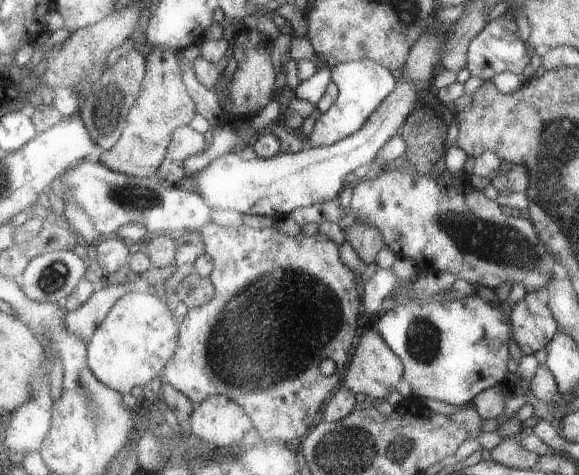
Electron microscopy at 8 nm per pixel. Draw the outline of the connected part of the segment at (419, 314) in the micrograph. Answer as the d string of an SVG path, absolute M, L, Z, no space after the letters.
M472 294L450 302L416 303L410 300L406 304L395 304L392 309L380 313L374 323L380 338L403 363L403 377L409 384L411 401L431 398L462 407L471 403L472 398L482 390L502 384L509 358L507 347L510 326L506 319L508 316L503 315L499 307L491 306L489 301Z

